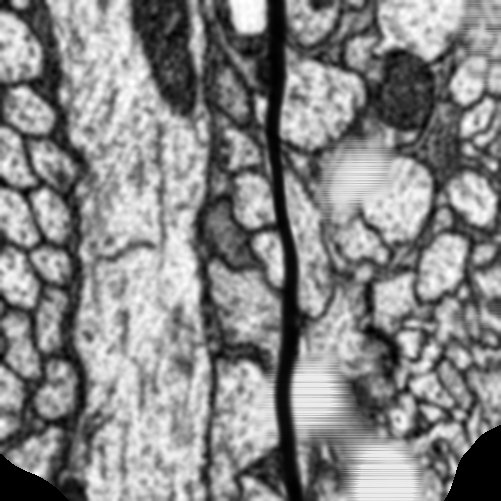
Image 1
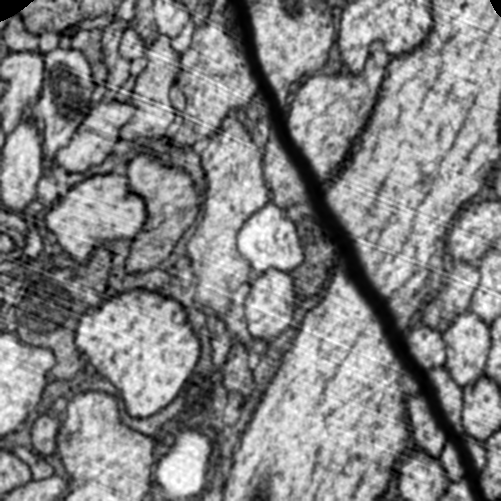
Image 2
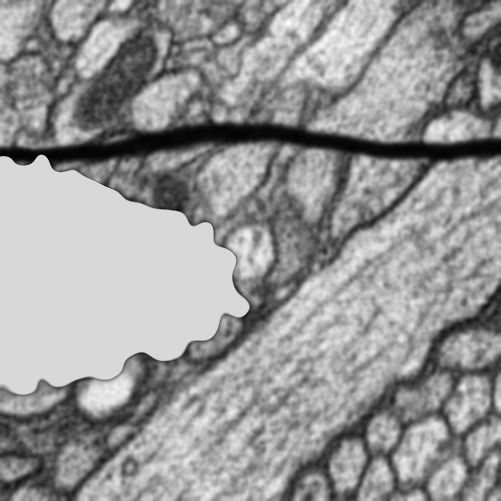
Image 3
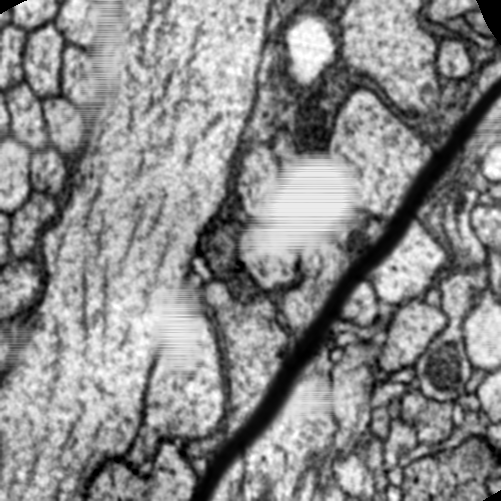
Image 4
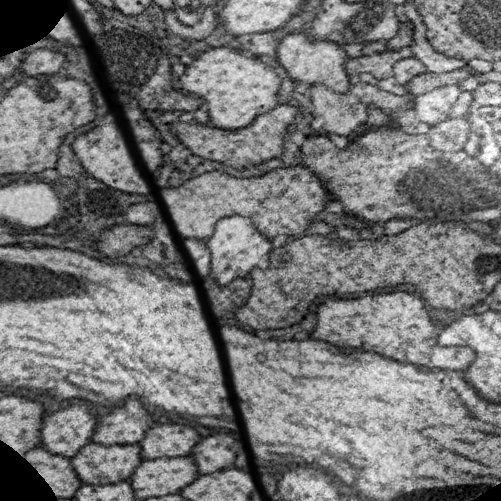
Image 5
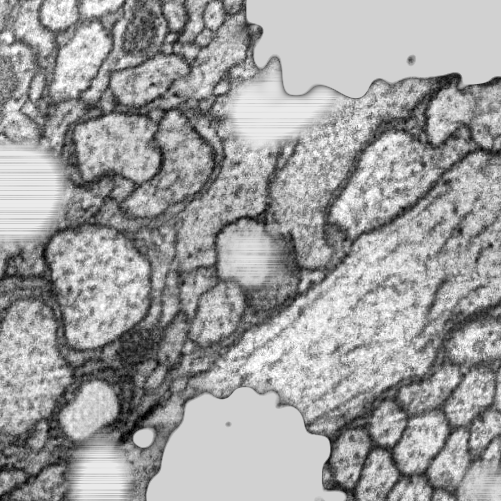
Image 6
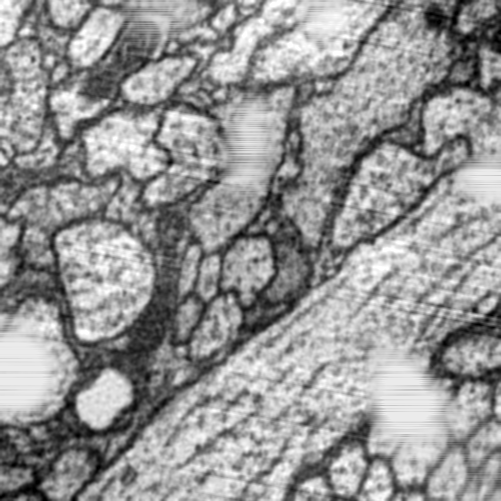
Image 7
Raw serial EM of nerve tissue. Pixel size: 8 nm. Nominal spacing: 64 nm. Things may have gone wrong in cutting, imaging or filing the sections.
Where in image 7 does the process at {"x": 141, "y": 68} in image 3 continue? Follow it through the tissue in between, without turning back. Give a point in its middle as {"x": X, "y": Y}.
{"x": 144, "y": 38}

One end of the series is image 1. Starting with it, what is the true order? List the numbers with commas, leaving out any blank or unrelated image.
1, 5, 2, 6, 4, 7, 3

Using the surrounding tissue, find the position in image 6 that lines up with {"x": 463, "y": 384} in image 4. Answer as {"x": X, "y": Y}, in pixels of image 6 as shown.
{"x": 133, "y": 14}

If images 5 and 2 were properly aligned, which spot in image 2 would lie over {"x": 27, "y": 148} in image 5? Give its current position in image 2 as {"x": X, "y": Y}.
{"x": 123, "y": 465}

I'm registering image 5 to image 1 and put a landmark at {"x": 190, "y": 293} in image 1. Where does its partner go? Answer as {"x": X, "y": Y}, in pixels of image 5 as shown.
{"x": 253, "y": 345}

